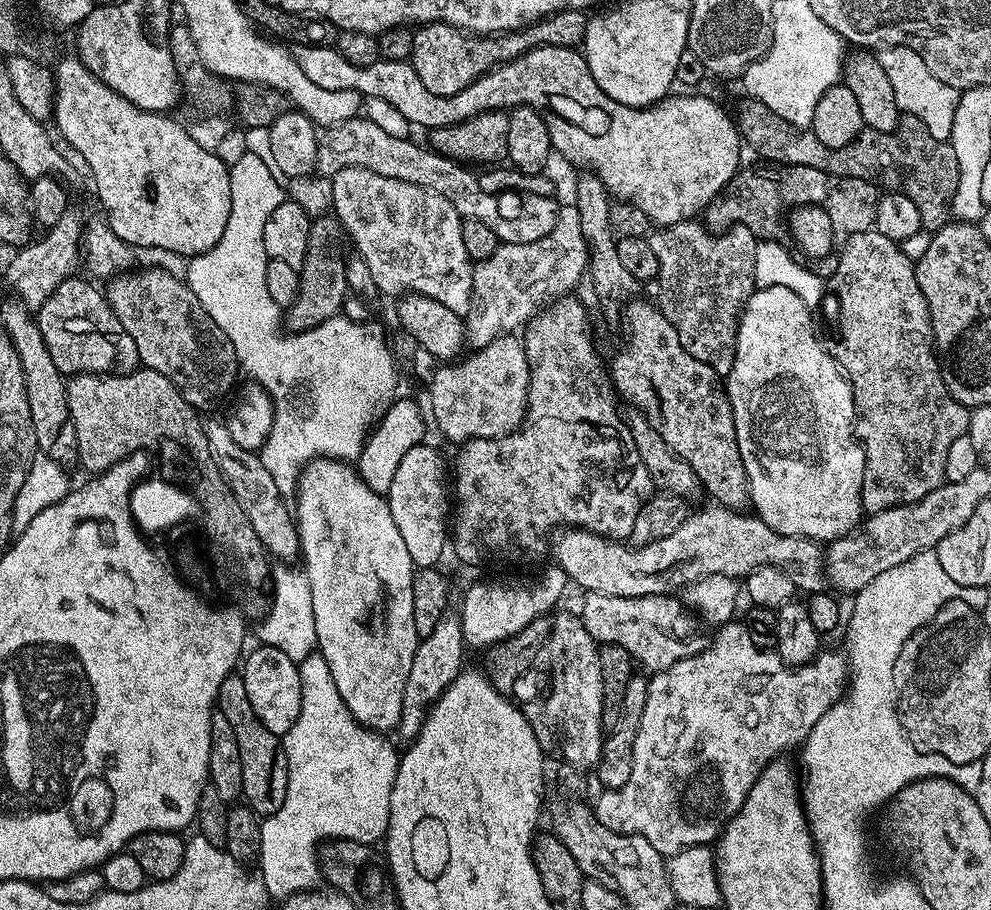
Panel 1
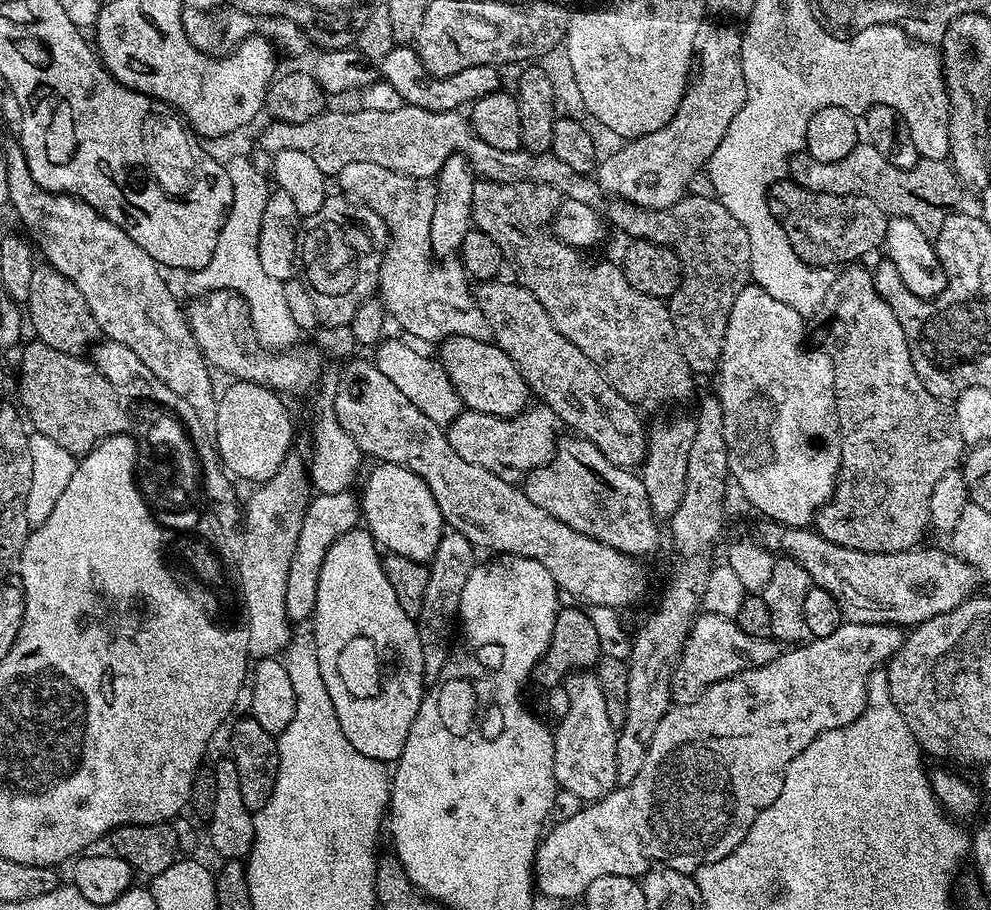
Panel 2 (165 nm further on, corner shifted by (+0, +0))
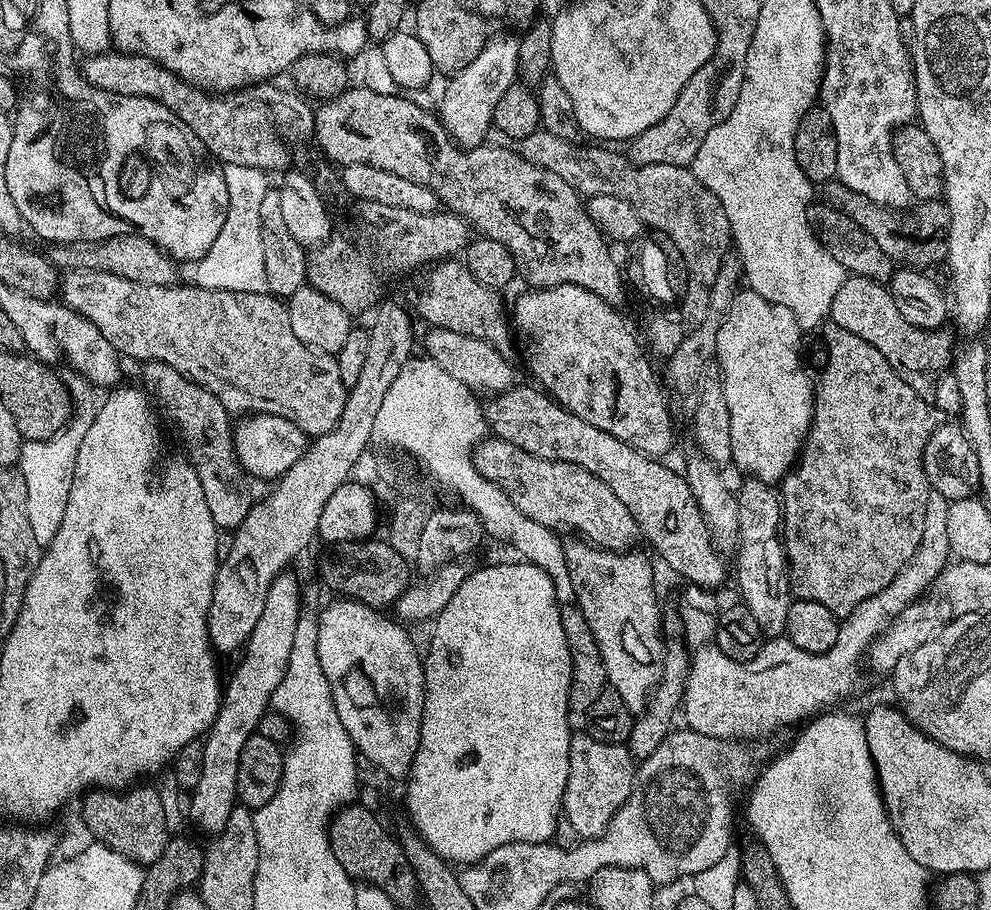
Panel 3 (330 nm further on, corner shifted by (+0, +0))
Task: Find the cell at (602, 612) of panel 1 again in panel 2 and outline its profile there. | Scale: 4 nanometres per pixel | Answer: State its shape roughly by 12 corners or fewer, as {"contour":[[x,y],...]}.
{"contour":[[697,615],[672,674],[672,699],[768,664],[782,648],[730,616]]}

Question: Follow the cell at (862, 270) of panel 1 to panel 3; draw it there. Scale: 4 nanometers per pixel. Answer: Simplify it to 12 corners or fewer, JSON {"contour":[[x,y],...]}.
{"contour":[[833,327],[784,477],[798,600],[912,563],[942,414]]}

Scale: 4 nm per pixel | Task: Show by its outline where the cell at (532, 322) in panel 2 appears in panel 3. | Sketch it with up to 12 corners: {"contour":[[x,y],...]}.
{"contour":[[456,258],[420,280],[428,326],[483,338],[511,357],[514,332],[497,289]]}

